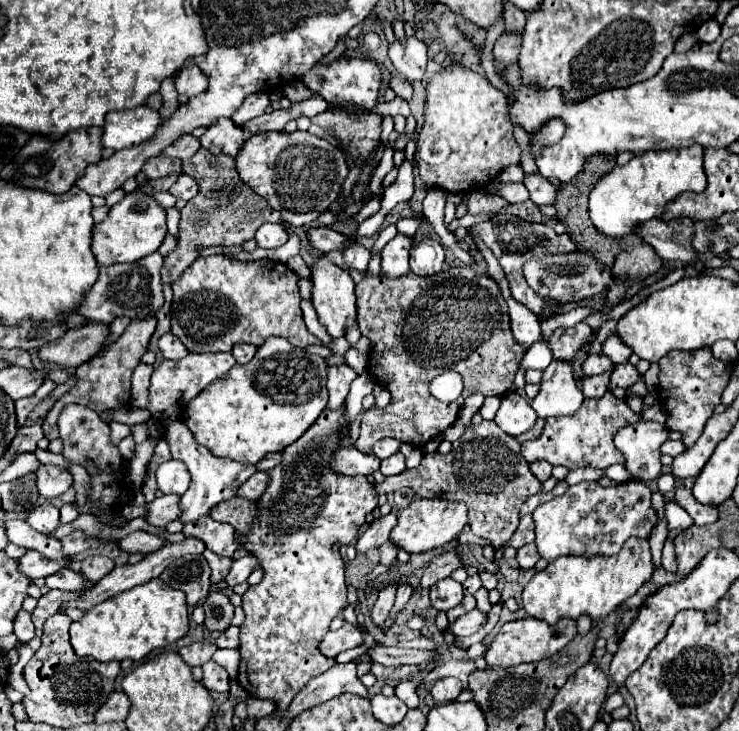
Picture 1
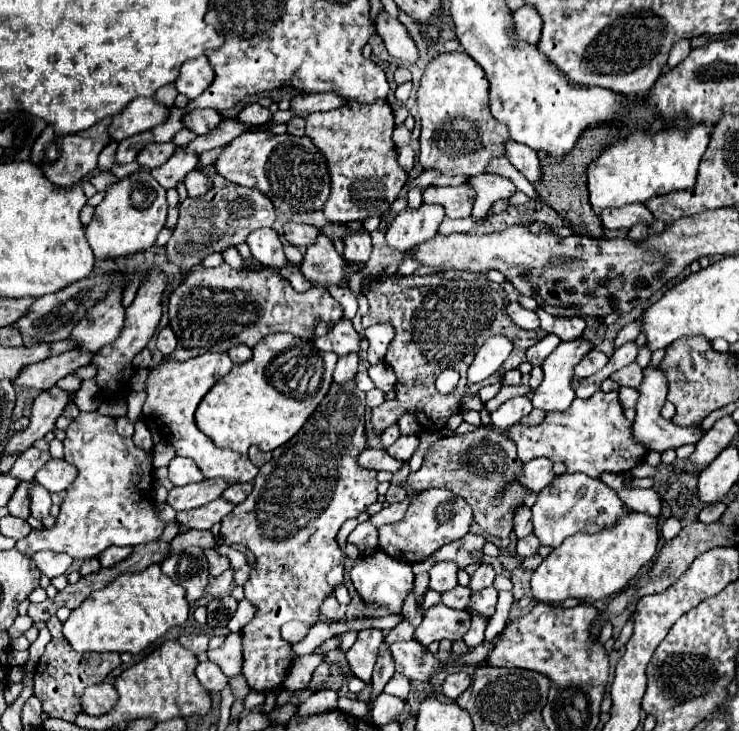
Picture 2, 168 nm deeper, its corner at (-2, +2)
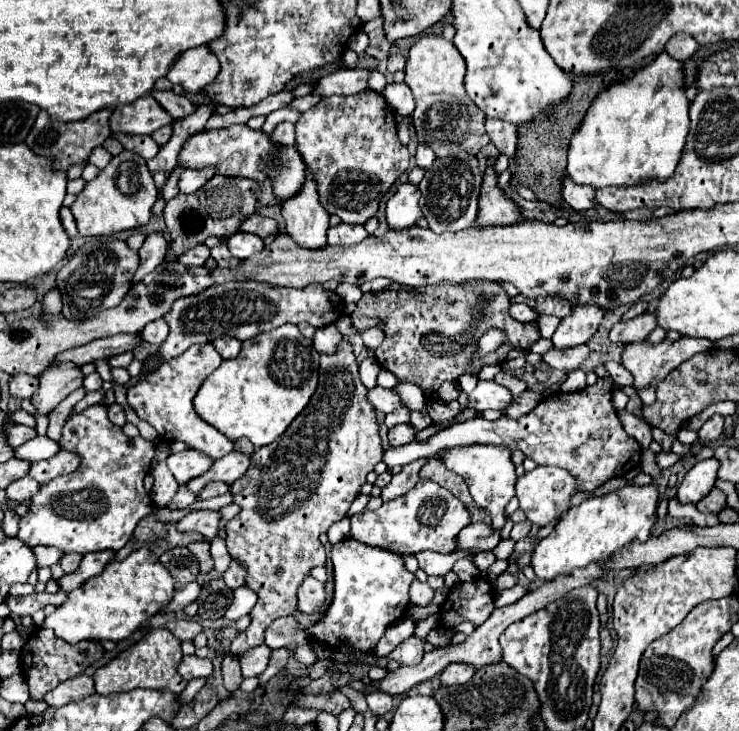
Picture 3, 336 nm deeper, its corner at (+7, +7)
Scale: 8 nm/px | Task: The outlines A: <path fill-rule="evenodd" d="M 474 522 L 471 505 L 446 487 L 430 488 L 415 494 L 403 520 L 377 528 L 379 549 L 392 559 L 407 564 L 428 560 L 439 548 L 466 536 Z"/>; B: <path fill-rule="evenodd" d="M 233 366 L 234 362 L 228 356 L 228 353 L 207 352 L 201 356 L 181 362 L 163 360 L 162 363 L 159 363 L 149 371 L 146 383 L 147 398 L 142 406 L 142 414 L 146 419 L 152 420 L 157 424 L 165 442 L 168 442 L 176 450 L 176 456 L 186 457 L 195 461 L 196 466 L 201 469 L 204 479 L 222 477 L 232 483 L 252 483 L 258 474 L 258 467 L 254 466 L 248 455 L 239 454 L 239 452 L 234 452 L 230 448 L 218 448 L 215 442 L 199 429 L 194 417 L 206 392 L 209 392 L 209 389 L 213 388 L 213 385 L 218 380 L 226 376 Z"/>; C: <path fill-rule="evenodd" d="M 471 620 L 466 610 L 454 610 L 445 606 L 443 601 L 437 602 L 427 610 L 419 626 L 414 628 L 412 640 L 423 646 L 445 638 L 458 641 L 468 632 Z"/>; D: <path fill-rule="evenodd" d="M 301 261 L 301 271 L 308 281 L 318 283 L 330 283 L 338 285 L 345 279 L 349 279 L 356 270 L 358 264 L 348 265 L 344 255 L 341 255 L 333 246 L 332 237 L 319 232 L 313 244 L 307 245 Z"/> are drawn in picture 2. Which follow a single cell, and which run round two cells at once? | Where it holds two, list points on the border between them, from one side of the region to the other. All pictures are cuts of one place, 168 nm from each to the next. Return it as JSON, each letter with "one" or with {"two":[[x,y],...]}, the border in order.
{"A":"one","B":"one","C":"one","D":"one"}

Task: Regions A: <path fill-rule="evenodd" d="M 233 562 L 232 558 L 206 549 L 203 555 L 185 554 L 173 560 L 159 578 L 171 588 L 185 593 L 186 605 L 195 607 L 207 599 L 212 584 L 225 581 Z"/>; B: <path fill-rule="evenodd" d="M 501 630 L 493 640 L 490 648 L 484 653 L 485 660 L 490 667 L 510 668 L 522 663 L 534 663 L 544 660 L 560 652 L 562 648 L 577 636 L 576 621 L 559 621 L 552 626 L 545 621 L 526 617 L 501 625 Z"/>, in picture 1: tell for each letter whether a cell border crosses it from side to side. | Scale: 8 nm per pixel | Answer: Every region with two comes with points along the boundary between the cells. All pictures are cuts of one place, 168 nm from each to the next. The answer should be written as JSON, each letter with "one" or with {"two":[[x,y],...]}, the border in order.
{"A":{"two":[[204,555],[210,569],[209,580],[212,583]]},"B":"one"}

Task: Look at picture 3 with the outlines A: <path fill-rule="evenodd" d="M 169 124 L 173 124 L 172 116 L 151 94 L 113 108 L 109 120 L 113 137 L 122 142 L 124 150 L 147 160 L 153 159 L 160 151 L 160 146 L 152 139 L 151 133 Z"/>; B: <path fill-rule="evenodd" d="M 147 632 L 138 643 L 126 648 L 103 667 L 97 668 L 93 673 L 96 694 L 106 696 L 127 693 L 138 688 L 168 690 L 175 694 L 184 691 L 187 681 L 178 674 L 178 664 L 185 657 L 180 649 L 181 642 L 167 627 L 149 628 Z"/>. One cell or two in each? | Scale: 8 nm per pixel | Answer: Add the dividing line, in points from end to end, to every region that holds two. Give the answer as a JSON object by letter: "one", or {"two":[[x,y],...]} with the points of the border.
{"A":{"two":[[113,134],[124,132],[150,135]]},"B":"one"}

